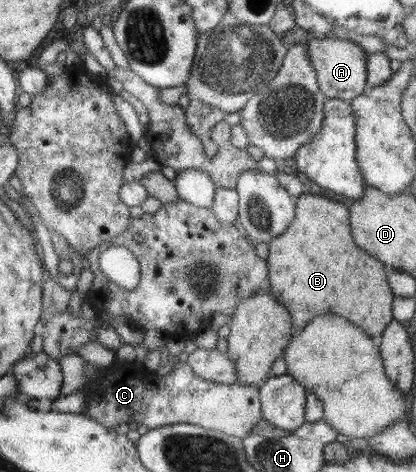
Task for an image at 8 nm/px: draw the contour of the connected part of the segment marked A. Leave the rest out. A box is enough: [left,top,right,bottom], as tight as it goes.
[306,37,367,102]

